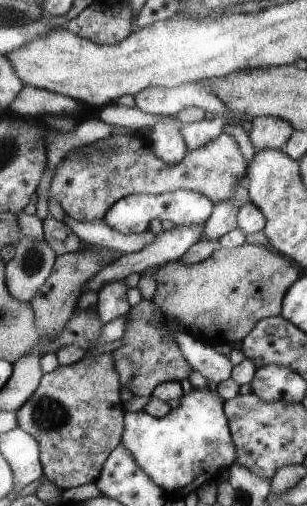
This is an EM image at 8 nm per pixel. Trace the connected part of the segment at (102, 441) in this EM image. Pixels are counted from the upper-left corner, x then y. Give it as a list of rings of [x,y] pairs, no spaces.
[[[112,353],[84,357],[80,362],[46,373],[38,390],[17,411],[19,426],[32,433],[41,446],[45,476],[60,490],[80,484],[96,483],[103,474],[108,458],[121,446],[125,432],[126,412],[122,400],[120,376]]]

